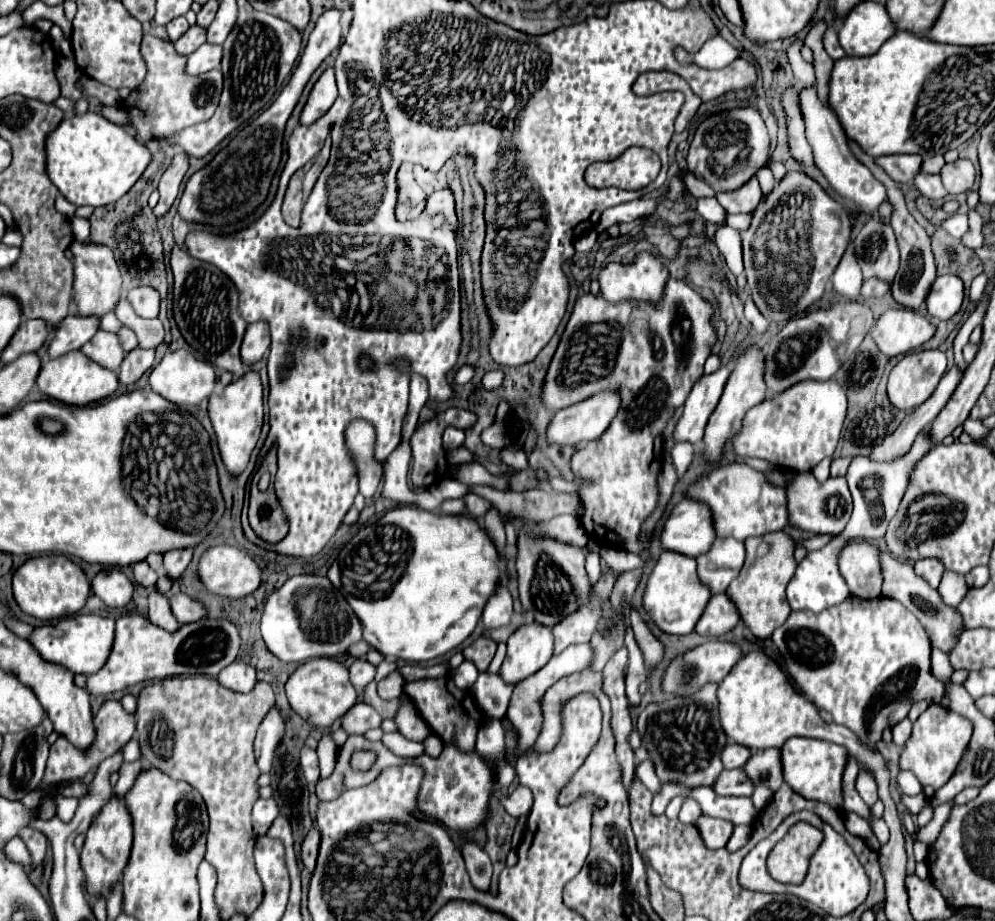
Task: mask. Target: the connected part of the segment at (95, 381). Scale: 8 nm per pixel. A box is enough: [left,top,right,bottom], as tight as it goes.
[37,351,119,407]

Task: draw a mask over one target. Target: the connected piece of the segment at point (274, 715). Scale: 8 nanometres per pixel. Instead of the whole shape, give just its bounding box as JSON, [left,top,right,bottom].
[255,705,285,773]

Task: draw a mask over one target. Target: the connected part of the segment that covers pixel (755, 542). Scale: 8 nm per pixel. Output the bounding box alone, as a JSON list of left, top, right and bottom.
[725,531,797,639]

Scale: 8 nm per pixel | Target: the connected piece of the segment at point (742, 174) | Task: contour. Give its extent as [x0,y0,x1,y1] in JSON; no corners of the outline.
[687,107,769,193]

